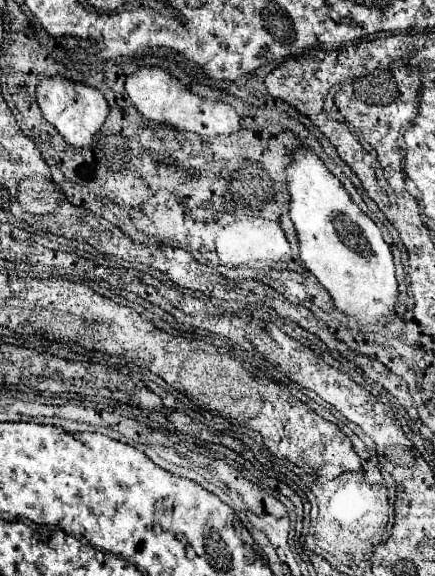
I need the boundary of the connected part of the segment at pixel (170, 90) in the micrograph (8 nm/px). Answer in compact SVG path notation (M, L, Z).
M141 66L137 72L127 76L125 92L129 94L133 106L149 120L159 124L171 124L181 130L217 136L217 134L233 134L239 130L239 116L231 104L205 100L191 90L187 90L175 76L159 66Z

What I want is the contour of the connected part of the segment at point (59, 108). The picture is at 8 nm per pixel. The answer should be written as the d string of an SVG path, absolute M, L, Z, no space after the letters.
M65 76L43 78L41 84L37 86L37 102L39 102L39 108L45 116L45 120L51 122L59 130L59 134L65 138L65 142L69 142L77 148L85 148L91 144L93 136L99 132L99 128L103 126L103 122L109 114L109 104L97 88L73 82Z

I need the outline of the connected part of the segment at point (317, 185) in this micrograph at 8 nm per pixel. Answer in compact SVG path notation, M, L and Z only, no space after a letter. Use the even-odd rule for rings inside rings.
M303 142L287 166L287 188L291 194L289 216L299 238L301 260L319 284L331 294L335 306L363 324L385 320L397 304L397 280L393 256L383 242L375 222L359 210L345 186L329 172L323 160Z

